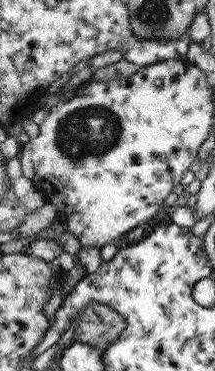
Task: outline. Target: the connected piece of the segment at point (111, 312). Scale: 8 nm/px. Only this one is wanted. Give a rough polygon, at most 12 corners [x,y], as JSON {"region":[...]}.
{"region":[[90,301],[70,323],[73,343],[105,349],[127,327],[120,313]]}

